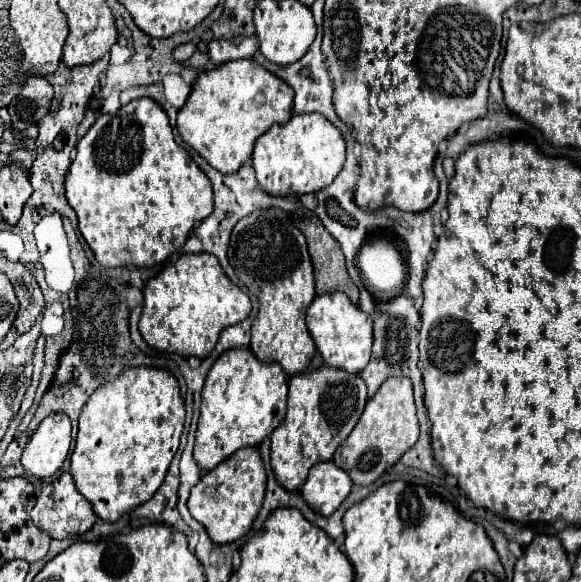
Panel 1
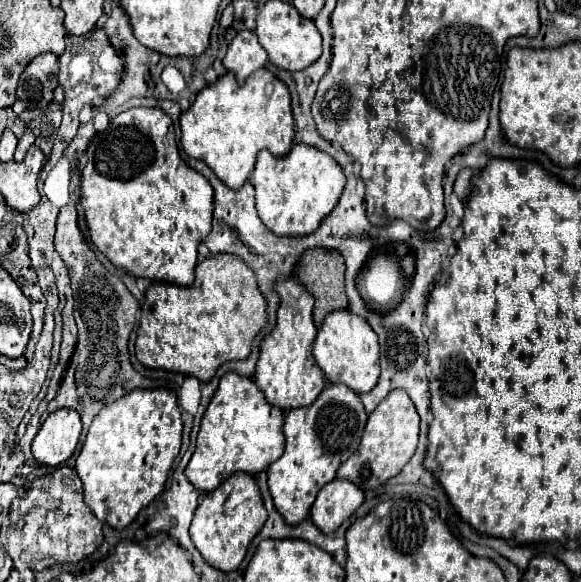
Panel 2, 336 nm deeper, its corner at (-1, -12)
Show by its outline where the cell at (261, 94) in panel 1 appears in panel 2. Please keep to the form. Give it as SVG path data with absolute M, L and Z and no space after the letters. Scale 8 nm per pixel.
M266 68L256 70L248 76L244 86L236 84L232 72L220 76L214 84L208 84L204 90L198 92L194 104L182 112L180 116L180 130L182 130L182 148L190 158L206 162L206 166L232 190L238 190L254 170L256 154L260 150L270 150L274 156L284 156L290 152L294 144L294 118L290 106L290 94L284 82L280 82L272 72Z

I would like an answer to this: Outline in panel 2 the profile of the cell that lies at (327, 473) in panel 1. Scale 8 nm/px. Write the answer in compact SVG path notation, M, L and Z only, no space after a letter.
M334 478L324 486L310 510L310 520L324 532L334 532L360 504L364 502L364 492L350 480Z

